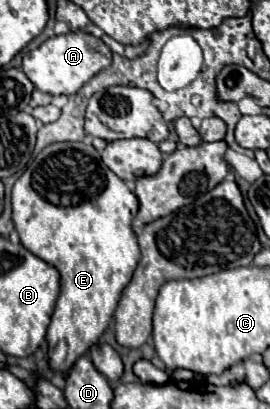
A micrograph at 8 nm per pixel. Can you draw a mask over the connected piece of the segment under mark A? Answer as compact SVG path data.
M66 33L46 39L38 49L24 55L22 71L42 93L58 95L74 95L90 77L98 71L106 69L112 63L112 51L98 39L88 33Z

